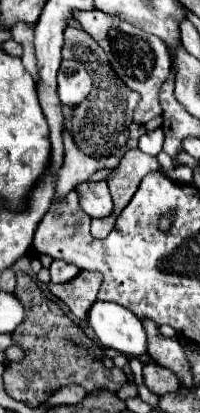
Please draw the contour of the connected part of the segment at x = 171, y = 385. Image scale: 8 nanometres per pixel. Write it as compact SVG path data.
M155 362L145 364L143 380L145 380L145 386L157 396L165 396L179 388L179 378L171 370L167 370Z

